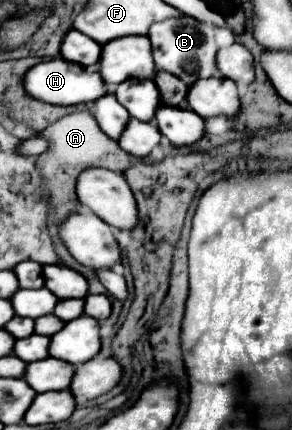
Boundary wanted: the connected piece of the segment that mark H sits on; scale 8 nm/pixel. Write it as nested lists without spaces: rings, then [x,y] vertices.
[[[64,58],[44,60],[44,62],[32,66],[24,74],[22,86],[30,98],[36,98],[46,104],[60,104],[60,106],[80,104],[80,102],[88,104],[88,102],[94,102],[96,98],[100,98],[102,94],[106,94],[106,84],[102,82],[102,78],[98,74],[98,66],[86,68],[86,66],[80,66],[74,62],[66,62]]]

